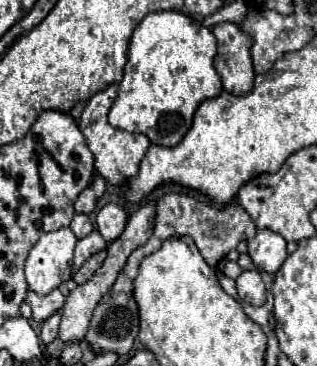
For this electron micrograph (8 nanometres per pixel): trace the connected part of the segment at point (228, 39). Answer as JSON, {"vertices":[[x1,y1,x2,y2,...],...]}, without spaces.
{"vertices":[[219,23,211,27,217,39,215,69,223,79,223,89,231,95,247,95,253,89,253,63,249,55,251,39,235,23]]}

